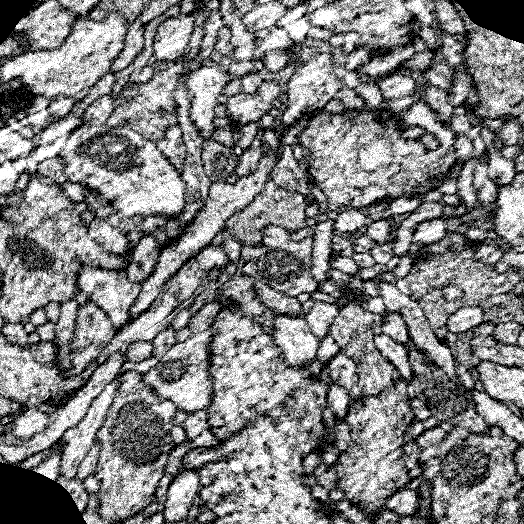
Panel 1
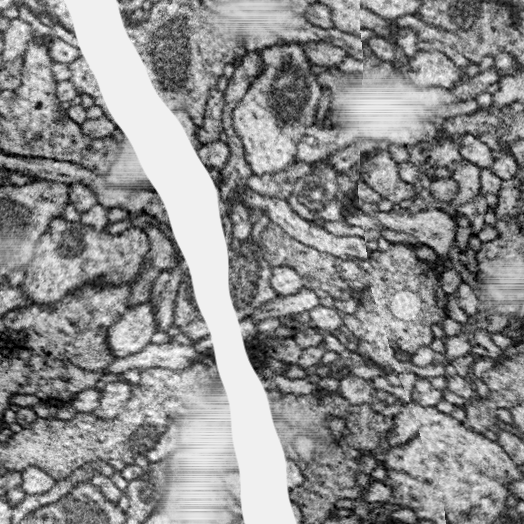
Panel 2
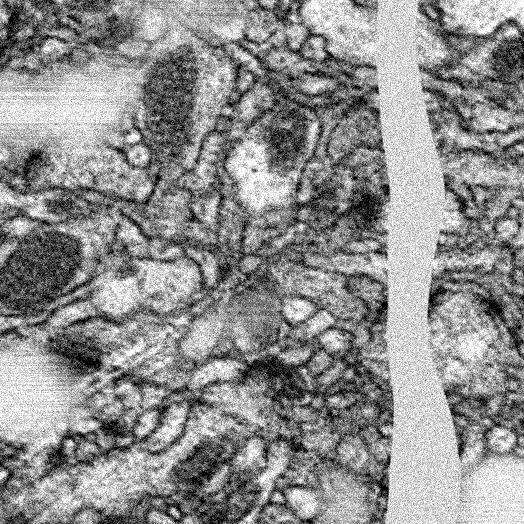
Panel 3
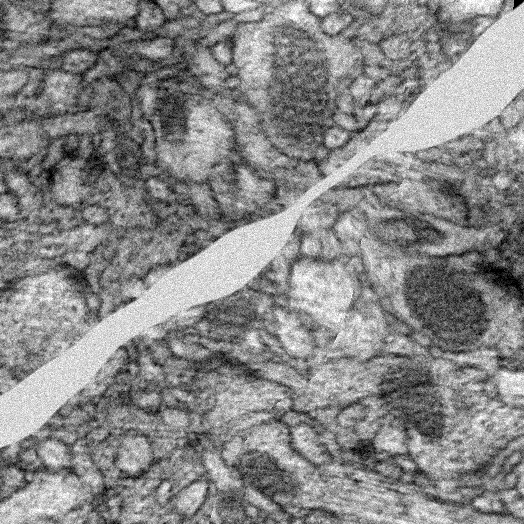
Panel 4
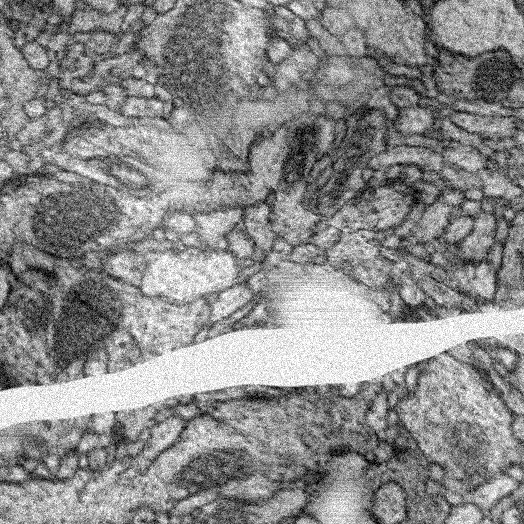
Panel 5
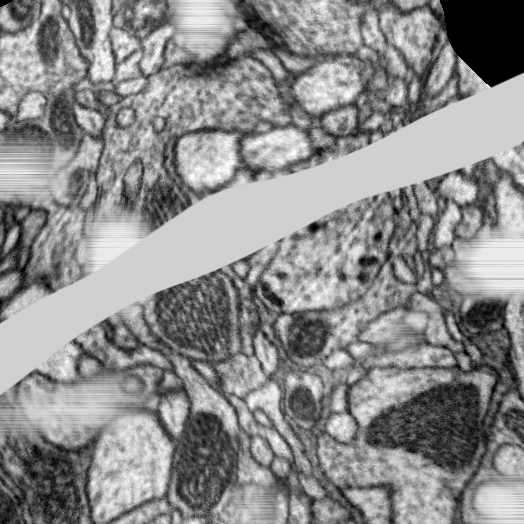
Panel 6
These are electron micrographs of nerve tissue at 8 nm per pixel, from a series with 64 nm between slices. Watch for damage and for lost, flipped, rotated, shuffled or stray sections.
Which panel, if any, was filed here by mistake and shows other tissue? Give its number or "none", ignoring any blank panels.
6

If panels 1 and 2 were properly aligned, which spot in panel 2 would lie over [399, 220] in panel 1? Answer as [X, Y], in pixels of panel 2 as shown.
[349, 359]

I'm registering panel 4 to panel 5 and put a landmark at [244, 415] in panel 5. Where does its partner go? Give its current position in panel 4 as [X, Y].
[260, 393]

